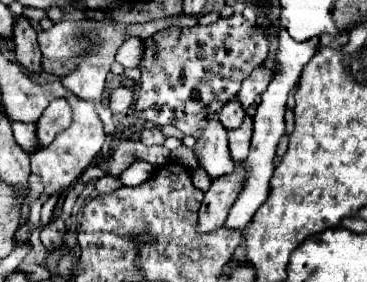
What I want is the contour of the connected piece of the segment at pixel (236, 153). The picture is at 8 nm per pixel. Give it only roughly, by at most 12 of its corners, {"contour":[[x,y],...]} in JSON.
{"contour":[[253,118],[229,132],[229,150],[235,162],[249,154]]}

